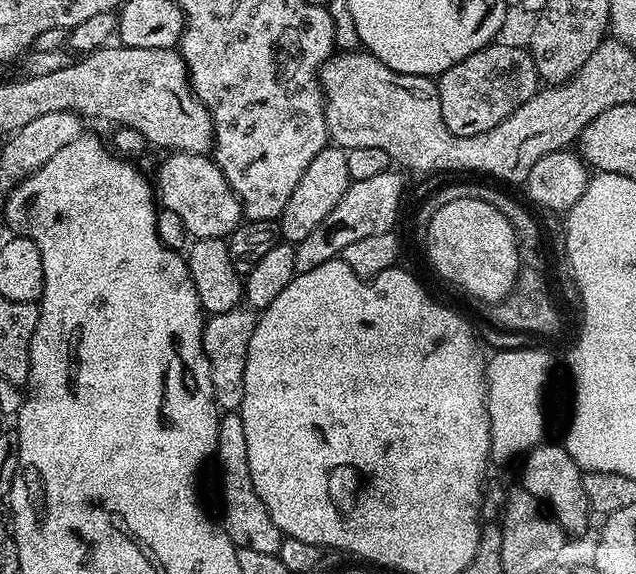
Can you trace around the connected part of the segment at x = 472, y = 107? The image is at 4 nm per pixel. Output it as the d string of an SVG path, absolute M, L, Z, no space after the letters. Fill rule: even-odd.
M493 43L474 51L462 63L454 63L438 78L436 90L442 107L442 119L454 135L478 135L490 131L506 119L526 99L536 94L538 78L534 59L527 48Z

